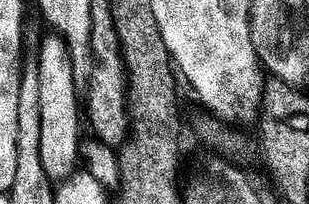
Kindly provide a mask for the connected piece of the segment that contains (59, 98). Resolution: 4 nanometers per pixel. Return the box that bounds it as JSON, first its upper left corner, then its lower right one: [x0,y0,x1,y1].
[37,34,81,182]

